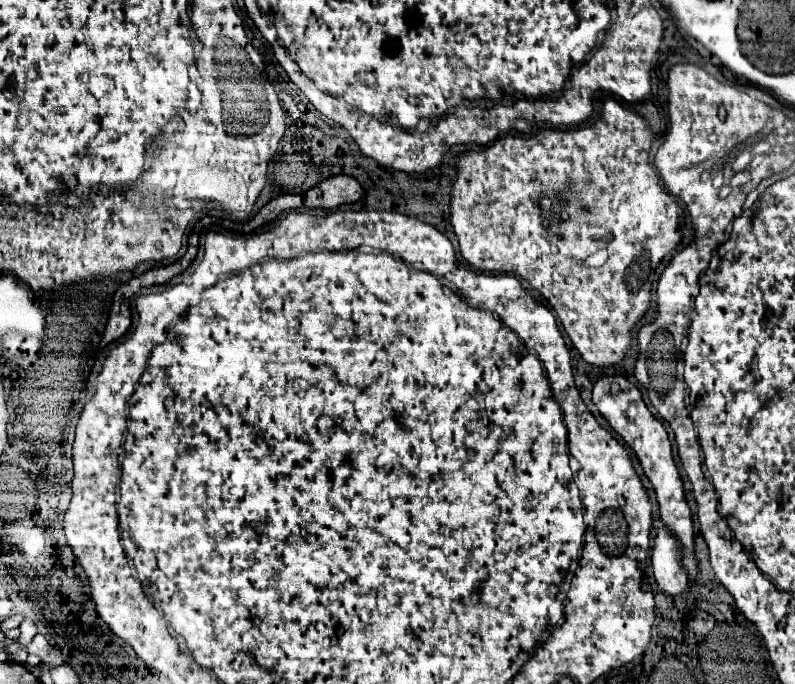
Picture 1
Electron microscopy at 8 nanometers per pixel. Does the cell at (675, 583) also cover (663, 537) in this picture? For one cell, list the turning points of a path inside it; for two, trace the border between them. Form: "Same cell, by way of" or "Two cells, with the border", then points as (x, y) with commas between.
Same cell, by way of (673, 581)

